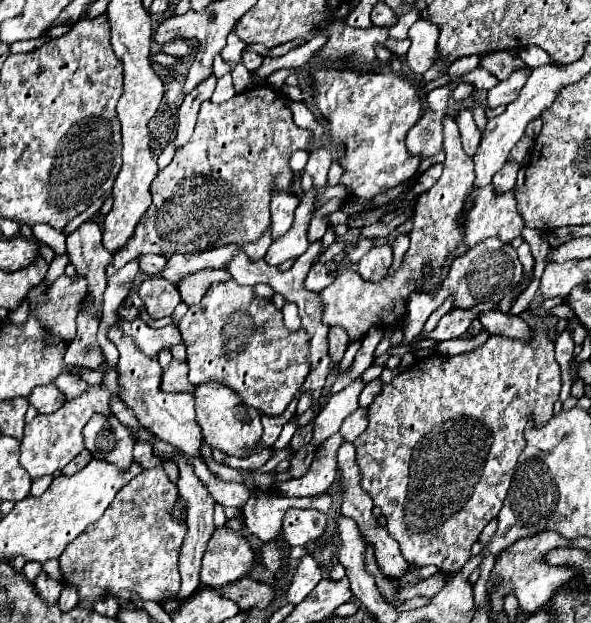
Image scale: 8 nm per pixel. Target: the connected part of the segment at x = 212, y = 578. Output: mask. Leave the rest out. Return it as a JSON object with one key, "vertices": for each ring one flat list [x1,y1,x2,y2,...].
{"vertices":[[228,526,214,528,212,540,208,540,202,558,200,582,214,588,230,584,252,568,252,558,254,554,244,536]]}

